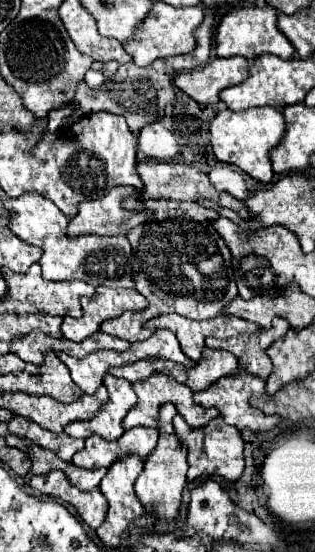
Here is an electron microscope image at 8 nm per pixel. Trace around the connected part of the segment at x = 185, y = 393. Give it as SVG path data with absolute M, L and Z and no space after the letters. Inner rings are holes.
M155 373L143 381L135 381L133 383L133 389L137 393L137 405L135 409L131 409L127 413L127 417L123 419L123 429L131 429L131 427L137 427L137 425L145 425L145 427L157 427L157 413L159 413L159 407L163 403L173 403L177 407L177 411L185 417L185 421L191 425L191 427L203 427L207 425L209 421L219 416L220 413L215 408L203 409L201 405L197 405L193 401L193 391L187 387L187 385L181 385L177 383L173 377L167 377L163 373Z

